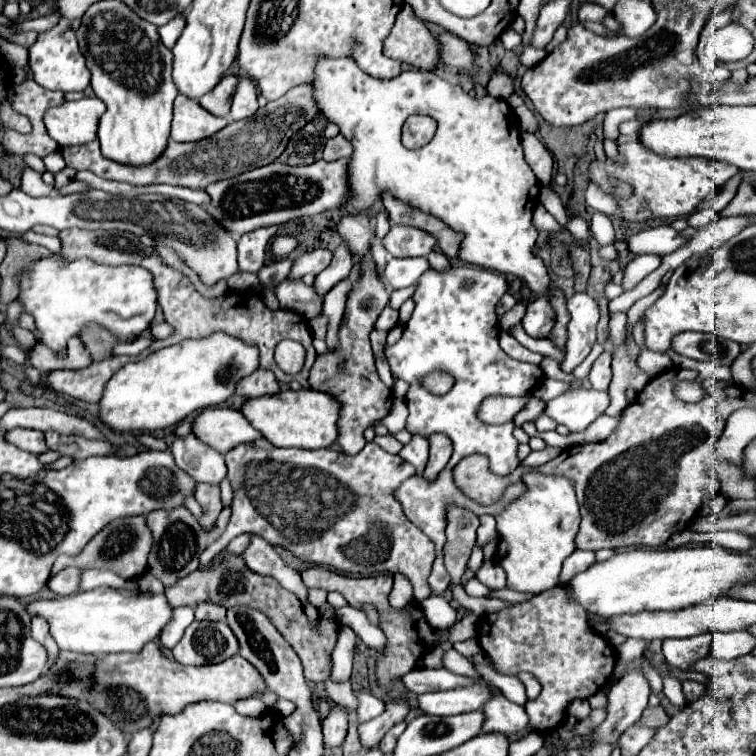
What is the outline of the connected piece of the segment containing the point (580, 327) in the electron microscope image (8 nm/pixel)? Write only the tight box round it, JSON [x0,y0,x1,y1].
[559,292,599,374]

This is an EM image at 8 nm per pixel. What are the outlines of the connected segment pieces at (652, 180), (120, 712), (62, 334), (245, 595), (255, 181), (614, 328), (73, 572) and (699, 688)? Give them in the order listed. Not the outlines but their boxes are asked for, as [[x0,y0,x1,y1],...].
[[589,140,739,222],[89,642,267,734],[19,254,157,352],[165,554,337,682],[205,160,347,234],[609,312,627,348],[47,568,81,596],[682,680,706,702]]

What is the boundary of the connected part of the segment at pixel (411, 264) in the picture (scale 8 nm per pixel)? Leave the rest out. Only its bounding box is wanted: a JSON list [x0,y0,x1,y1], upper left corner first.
[383,258,427,290]

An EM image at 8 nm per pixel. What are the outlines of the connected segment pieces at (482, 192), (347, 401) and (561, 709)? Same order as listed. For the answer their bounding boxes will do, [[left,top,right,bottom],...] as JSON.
[[311,56,555,338],[309,256,391,454],[479,586,615,734]]

